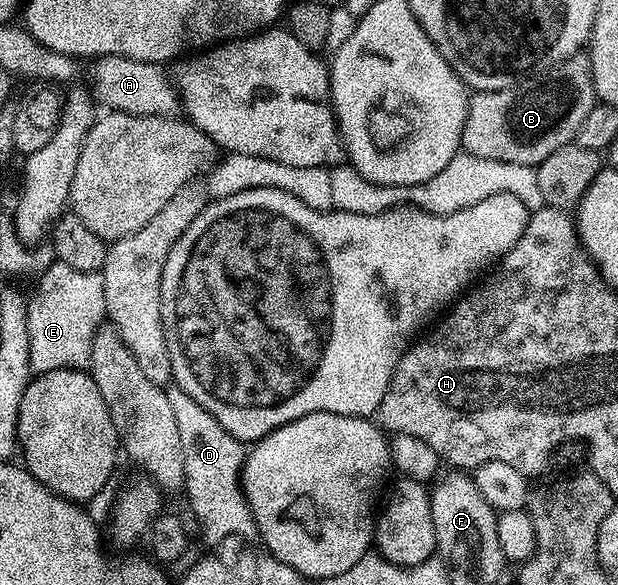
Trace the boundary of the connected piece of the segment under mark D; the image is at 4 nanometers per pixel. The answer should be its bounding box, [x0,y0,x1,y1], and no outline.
[165,385,255,545]

